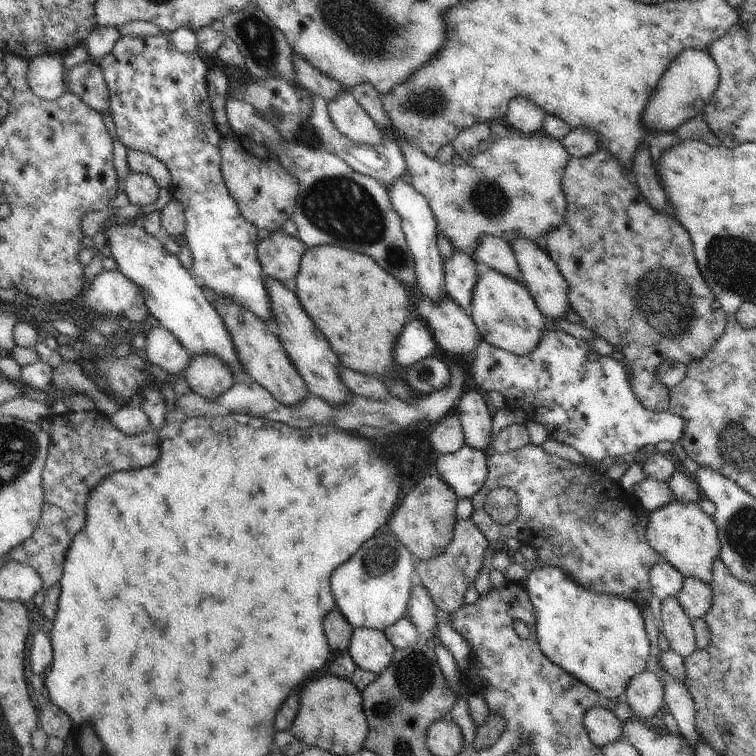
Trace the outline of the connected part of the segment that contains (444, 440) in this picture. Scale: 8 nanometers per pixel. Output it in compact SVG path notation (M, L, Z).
M455 411L448 413L436 424L430 442L439 454L456 452L465 445L463 428Z

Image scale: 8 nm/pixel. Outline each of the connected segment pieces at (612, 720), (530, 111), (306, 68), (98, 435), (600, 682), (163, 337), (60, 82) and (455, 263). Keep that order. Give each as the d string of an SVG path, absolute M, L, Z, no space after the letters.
M603 703L589 708L584 713L583 723L590 740L600 748L623 739L624 723Z
M518 96L509 102L504 114L506 114L506 120L508 120L512 131L529 136L542 134L547 112L541 106L536 106L534 102Z
M292 53L291 57L296 82L313 95L320 94L328 102L338 93L346 91L337 80L326 76L321 70L308 63L306 59L300 57L299 54Z
M95 409L94 412L69 412L60 416L50 414L41 422L49 434L47 461L41 474L44 491L41 517L32 536L9 552L14 561L32 566L41 576L43 587L33 598L39 608L43 605L46 589L62 578L68 546L84 526L88 493L105 476L144 468L154 464L160 456L160 439L154 425L150 424L139 435L128 436L114 428L109 417Z
M544 564L543 567L534 568L524 585L535 608L537 639L544 656L581 683L593 688L603 701L624 697L630 680L646 670L651 650L643 614L638 606L628 598L597 593L585 587L559 566Z
M158 325L144 335L147 360L169 372L170 376L178 377L189 363L191 352L182 346L177 337L166 327Z
M44 54L38 58L32 58L28 63L26 80L30 90L48 101L60 98L66 92L66 82L63 74L69 60L60 54Z
M456 251L443 262L445 272L444 291L468 312L473 288L478 278L479 265L466 251Z

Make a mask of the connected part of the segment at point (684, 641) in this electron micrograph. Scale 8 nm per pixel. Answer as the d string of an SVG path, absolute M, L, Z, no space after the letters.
M670 596L662 601L661 618L659 627L670 649L680 654L684 659L691 656L697 650L693 622L683 612L677 597Z

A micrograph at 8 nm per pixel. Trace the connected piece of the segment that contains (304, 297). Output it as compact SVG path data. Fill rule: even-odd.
M340 245L309 247L300 261L293 289L312 322L328 338L341 365L378 378L397 371L392 349L408 320L410 293L370 256Z

